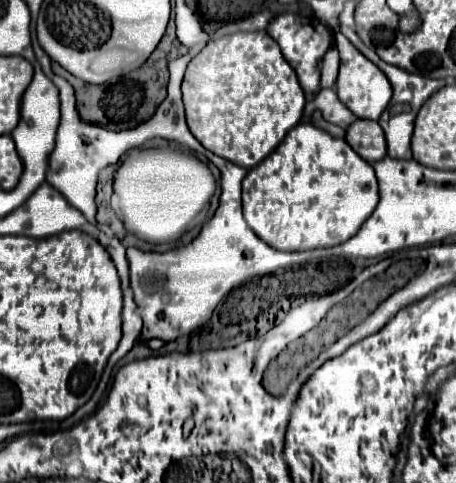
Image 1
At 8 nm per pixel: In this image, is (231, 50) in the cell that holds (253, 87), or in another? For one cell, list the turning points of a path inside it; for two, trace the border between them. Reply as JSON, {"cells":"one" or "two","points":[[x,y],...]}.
{"cells":"one","points":[[241,70]]}

